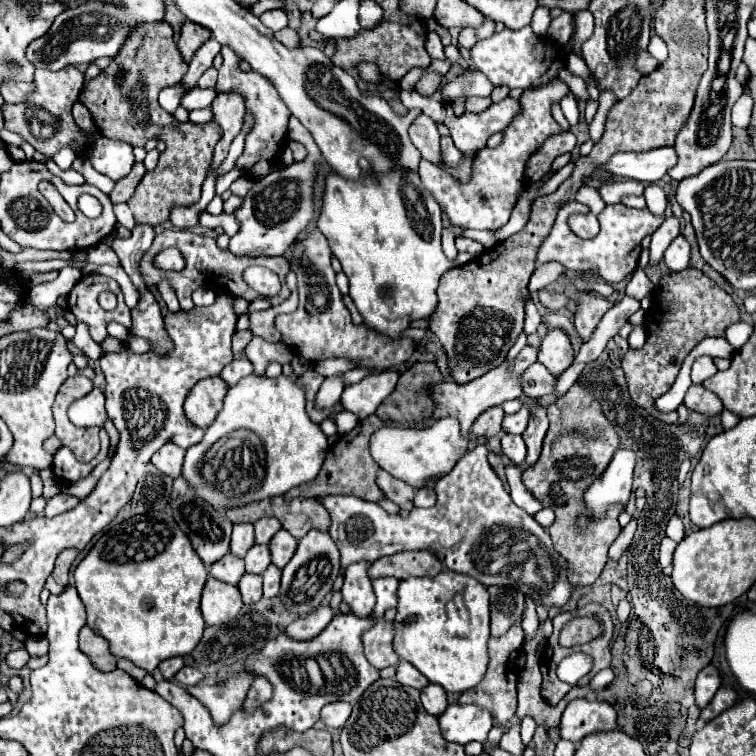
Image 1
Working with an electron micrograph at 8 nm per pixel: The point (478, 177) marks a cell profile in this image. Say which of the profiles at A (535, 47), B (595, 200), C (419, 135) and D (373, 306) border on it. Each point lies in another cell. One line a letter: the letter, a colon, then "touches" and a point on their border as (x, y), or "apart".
A: touches (542, 86)
B: apart
C: touches (439, 154)
D: touches (431, 196)

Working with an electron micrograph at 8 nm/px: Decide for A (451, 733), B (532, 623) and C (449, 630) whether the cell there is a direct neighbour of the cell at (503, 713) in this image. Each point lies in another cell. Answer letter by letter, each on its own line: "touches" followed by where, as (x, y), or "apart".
A: touches (479, 706)
B: touches (522, 631)
C: touches (485, 669)

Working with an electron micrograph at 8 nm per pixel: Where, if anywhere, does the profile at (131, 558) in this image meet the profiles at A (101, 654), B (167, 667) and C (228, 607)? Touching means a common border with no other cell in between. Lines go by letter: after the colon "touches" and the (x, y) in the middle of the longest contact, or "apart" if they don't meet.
A: touches (103, 638)
B: touches (169, 658)
C: touches (200, 602)

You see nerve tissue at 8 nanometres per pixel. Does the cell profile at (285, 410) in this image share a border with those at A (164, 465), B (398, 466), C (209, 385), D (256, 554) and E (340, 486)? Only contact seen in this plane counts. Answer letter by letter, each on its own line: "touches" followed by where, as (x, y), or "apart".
A: touches (182, 462)
B: apart
C: touches (219, 411)
D: apart
E: touches (313, 477)

